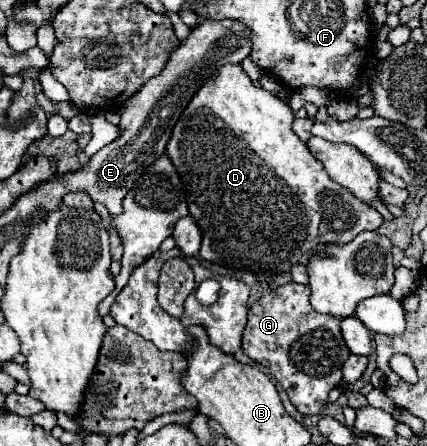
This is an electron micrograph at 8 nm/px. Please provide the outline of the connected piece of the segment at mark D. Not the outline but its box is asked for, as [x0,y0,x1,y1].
[166,64,384,276]

